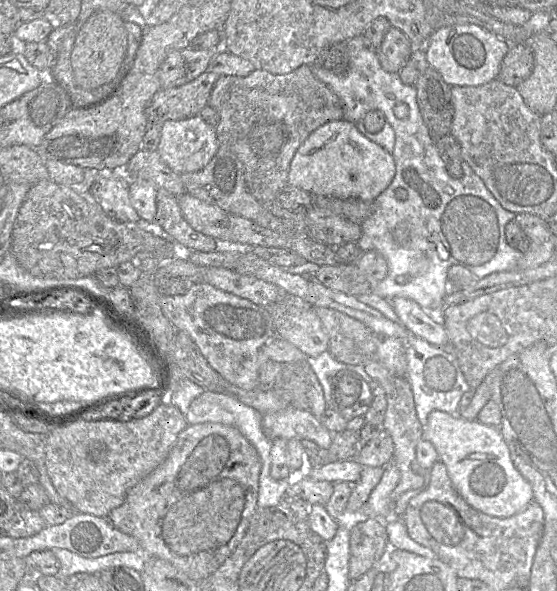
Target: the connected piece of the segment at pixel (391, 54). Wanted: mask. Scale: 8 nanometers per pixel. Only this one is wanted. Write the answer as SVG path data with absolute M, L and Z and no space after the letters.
M391 26L376 51L380 65L385 71L399 73L413 50L409 38L400 29Z

